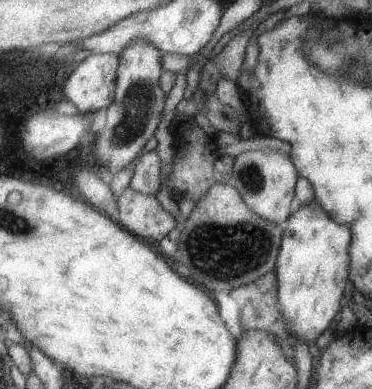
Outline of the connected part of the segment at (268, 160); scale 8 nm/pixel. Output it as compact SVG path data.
M270 150L241 152L233 160L230 185L257 216L270 223L283 226L291 215L291 203L295 196L295 181L298 172L292 165L288 153Z

